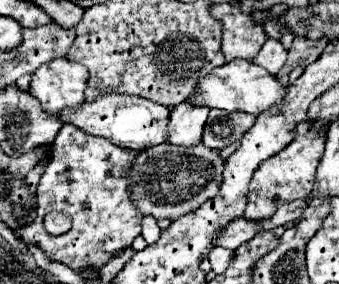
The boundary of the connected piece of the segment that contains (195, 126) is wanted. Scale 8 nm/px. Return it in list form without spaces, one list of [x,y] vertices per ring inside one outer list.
[[[191,98],[183,100],[183,104],[171,110],[167,142],[179,144],[179,146],[199,144],[203,126],[207,122],[207,114],[209,114],[209,108],[195,108],[191,104]]]

